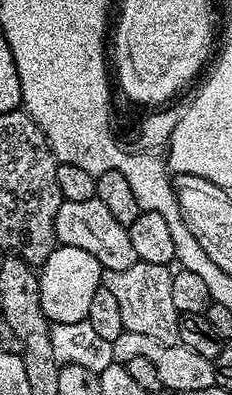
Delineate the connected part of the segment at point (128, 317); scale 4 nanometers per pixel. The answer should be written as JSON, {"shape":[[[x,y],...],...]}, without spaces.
{"shape":[[[136,259],[133,267],[125,271],[106,271],[102,284],[117,298],[121,311],[121,323],[126,331],[137,331],[137,335],[149,335],[166,345],[179,340],[179,319],[181,314],[173,307],[172,270],[165,265],[145,263]]]}

